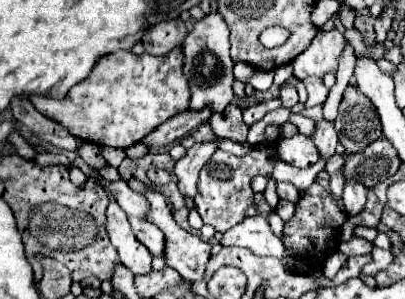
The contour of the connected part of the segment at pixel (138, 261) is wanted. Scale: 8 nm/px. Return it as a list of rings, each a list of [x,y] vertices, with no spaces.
[[[111,201],[107,207],[107,225],[105,227],[107,227],[107,235],[113,243],[113,247],[117,247],[121,263],[127,269],[131,269],[135,275],[149,273],[153,257],[149,255],[149,251],[145,251],[145,247],[141,247],[141,243],[137,243],[137,237],[131,231],[125,211],[121,211],[121,207],[115,201]]]

